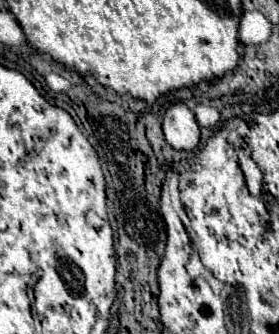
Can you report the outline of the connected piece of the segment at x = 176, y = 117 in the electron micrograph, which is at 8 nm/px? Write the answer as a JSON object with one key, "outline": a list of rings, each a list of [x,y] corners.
{"outline":[[[176,103],[166,111],[162,129],[164,129],[166,141],[174,149],[192,151],[200,143],[200,127],[196,123],[194,113],[184,103]]]}

